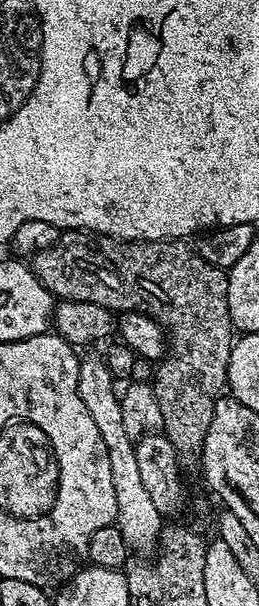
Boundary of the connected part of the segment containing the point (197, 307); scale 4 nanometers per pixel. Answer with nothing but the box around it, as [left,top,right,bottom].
[33,230,233,459]

